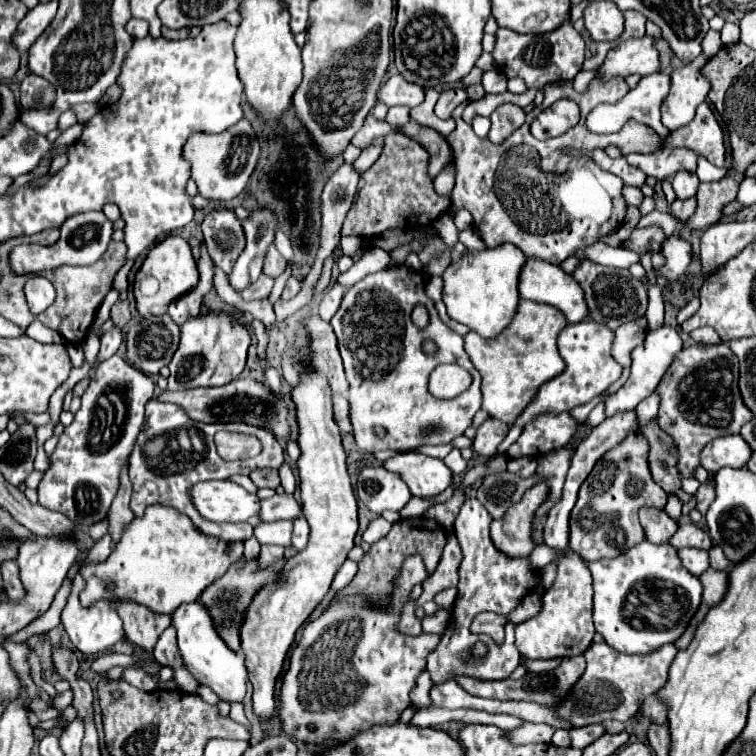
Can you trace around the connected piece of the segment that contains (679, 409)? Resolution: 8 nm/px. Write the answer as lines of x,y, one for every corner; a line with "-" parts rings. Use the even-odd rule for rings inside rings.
721,342
715,346
683,348
657,386
657,392
661,394
659,426
677,442
681,478
695,476
695,470
701,466
699,454
711,440
727,434
739,434
741,426
753,418
753,412
741,398
737,380
737,356
725,342

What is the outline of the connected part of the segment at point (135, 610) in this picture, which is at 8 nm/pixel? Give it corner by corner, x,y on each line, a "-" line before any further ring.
113,600
113,604
123,620
127,640
143,648
143,652
151,652
161,632
171,626
171,614
157,614
131,600

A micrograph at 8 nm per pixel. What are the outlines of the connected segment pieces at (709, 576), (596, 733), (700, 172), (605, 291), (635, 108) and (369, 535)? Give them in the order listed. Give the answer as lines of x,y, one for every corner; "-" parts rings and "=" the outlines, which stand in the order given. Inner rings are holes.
709,568
703,576
699,576
699,580
701,580
701,584
703,584
703,602
701,602
697,614
695,614
695,620
691,620
691,626
685,630
683,638
679,638
679,642
675,642
675,646
677,646
679,650
683,650
683,648
689,646
689,642
693,640
695,630
697,630
697,626
701,624
701,620
707,616
707,612
709,612
713,606
717,606
717,604
725,598
727,588
729,588
729,570
723,570
723,572
721,572
721,570
=
591,724
591,726
581,726
581,728
573,728
571,732
571,746
583,750
587,744
593,744
599,736
605,734
603,724
=
698,156
696,174
700,182
715,182
722,179
727,173
726,168
718,168
702,156
=
583,260
575,268
573,276
581,284
581,288
585,290
585,298
587,298
587,306
591,310
591,318
601,322
601,324
607,324
609,330
615,330
621,324
627,324
627,322
633,322
637,318
645,316
645,310
647,310
645,286
639,278
631,276
629,270
609,268
609,266
601,266
601,264
=
653,72
649,76
643,76
641,82
637,84
637,88
633,88
625,98
621,98
615,104
599,104
587,116
586,125
593,134
612,134
617,130
621,130
625,126
625,122
635,120
641,124
651,126
662,139
666,138
670,131
661,124
661,104
667,98
671,88
671,78
665,72
=
379,516
379,518
375,518
375,520
367,526
367,530
365,530
365,534
363,534
363,540
365,540
367,544
373,544
373,542
379,540
381,536
387,536
389,530
391,530
391,524

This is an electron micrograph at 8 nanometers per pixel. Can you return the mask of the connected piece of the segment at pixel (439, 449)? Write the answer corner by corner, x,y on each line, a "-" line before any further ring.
445,444
445,446
419,446
419,448
415,448
415,452
427,454
427,456
435,456
435,458
445,458
451,450
453,450
453,446
449,446
449,444

